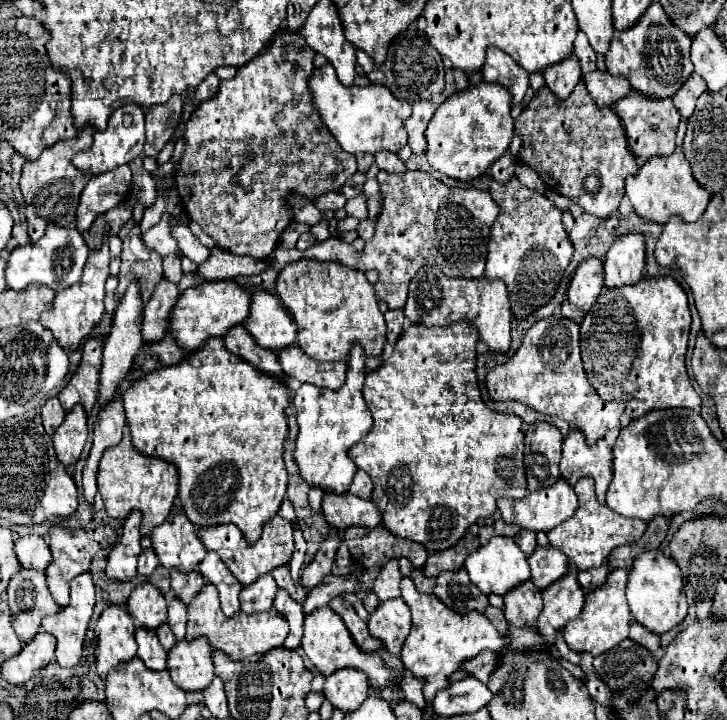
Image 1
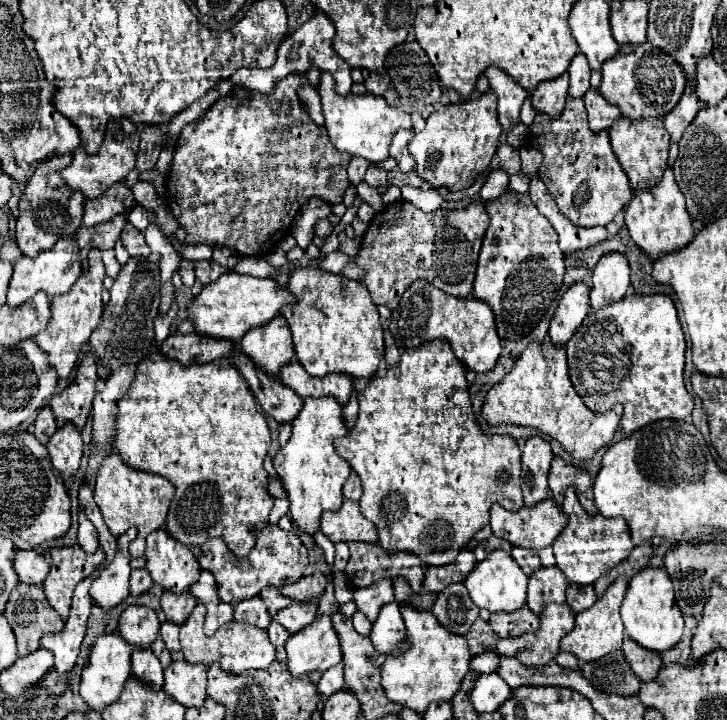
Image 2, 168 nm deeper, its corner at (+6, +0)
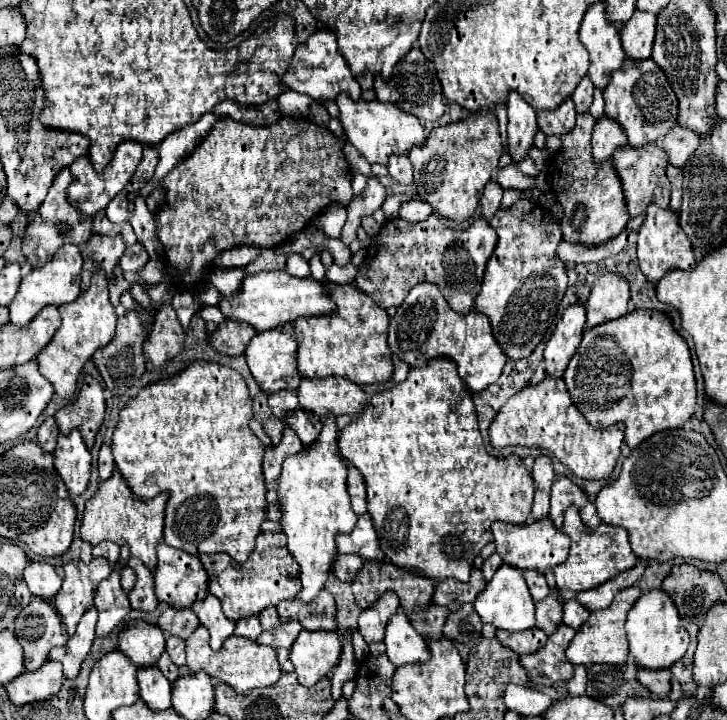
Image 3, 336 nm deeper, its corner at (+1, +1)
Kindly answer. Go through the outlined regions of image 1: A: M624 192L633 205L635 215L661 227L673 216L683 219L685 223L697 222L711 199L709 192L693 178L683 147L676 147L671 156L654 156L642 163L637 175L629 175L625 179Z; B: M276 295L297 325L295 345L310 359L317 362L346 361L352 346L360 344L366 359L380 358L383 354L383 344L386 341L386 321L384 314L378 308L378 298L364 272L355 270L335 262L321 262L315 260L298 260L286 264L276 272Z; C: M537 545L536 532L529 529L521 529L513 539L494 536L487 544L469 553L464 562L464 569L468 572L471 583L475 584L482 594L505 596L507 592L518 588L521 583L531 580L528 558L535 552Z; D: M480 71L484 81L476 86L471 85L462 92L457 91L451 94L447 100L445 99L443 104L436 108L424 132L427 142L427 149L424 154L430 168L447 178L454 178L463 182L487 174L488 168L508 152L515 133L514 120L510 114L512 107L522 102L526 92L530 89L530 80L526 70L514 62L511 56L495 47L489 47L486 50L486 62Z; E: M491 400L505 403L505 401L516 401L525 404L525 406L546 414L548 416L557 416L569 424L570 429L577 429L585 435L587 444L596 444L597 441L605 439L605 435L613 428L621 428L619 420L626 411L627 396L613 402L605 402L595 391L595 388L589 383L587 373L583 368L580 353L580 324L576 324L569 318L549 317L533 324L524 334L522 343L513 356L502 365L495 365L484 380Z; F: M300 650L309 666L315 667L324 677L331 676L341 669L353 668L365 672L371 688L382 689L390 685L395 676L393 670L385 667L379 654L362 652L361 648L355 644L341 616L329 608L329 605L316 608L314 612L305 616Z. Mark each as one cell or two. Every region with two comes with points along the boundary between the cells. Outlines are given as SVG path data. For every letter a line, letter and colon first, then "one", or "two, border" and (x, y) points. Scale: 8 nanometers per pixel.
A: one
B: one
C: two, border (513, 539), (520, 549), (527, 559)
D: two, border (484, 81), (502, 85), (509, 93), (512, 106)
E: one
F: one

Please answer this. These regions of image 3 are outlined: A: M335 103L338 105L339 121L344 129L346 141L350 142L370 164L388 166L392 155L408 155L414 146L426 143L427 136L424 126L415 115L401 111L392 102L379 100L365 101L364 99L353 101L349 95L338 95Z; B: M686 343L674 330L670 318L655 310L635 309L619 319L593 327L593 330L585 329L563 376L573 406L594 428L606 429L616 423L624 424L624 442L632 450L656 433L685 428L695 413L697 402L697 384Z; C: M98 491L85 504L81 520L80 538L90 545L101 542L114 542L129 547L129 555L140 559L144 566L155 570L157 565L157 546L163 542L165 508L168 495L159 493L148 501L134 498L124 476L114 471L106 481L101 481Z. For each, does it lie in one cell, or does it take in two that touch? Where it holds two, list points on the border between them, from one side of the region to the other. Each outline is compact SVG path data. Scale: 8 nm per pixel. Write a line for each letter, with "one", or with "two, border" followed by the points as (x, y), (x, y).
A: one
B: one
C: one

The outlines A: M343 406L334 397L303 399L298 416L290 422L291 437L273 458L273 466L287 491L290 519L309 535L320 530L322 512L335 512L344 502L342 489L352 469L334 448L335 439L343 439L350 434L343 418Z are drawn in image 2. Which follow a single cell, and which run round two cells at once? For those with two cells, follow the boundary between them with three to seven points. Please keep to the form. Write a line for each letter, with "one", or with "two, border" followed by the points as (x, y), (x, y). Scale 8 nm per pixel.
A: one

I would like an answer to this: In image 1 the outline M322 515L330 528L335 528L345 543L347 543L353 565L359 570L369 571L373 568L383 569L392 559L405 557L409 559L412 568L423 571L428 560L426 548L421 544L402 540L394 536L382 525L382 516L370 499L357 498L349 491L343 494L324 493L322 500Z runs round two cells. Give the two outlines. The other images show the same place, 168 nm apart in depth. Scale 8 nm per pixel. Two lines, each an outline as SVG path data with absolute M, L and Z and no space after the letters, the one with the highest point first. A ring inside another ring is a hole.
M349 491L343 494L324 493L322 515L330 528L343 535L350 526L376 528L382 525L382 516L370 499L357 498Z
M383 525L376 528L350 526L342 539L347 543L352 563L359 572L376 567L383 569L389 560L402 557L409 559L413 569L423 571L428 560L426 548L421 544L397 538Z

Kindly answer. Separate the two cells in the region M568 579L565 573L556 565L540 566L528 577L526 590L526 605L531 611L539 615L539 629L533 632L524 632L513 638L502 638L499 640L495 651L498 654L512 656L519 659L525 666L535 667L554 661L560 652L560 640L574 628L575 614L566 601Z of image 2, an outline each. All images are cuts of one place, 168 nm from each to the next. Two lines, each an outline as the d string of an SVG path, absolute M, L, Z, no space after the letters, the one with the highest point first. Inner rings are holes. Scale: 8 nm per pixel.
M556 565L540 566L528 577L526 605L540 615L544 604L566 601L568 579Z
M567 601L561 603L548 602L541 609L539 629L535 629L533 632L521 633L517 637L500 639L497 647L495 647L495 651L498 654L515 657L515 659L519 659L520 662L529 667L543 666L544 664L551 663L551 661L554 661L555 656L557 656L557 653L560 652L560 640L573 630L575 616Z

